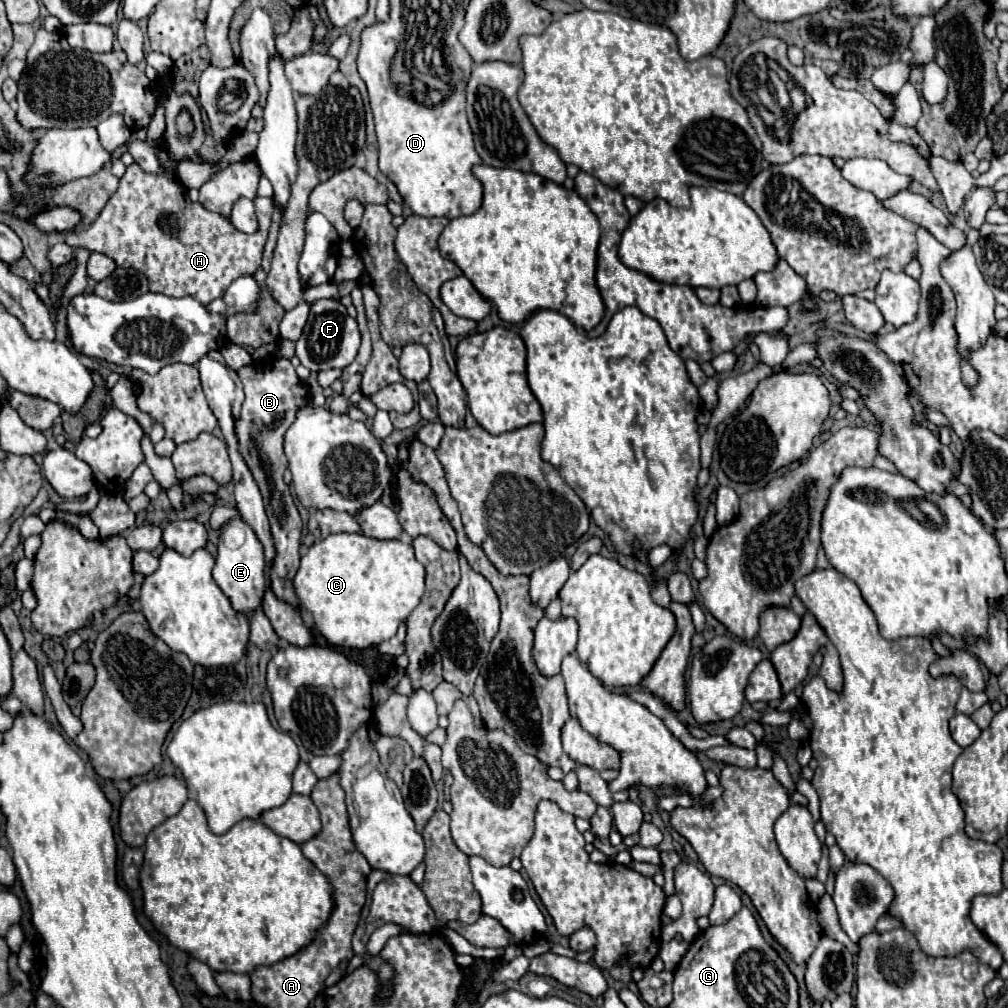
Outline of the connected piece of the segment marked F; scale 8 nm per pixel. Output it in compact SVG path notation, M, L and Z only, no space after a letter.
M318 299L310 305L310 317L302 331L302 337L296 341L296 357L310 371L326 369L344 369L350 365L360 347L360 331L356 319L346 313L346 307L338 299Z

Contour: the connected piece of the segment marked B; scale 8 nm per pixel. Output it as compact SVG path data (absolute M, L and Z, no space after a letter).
M284 357L244 365L238 369L238 377L242 379L244 393L246 393L240 415L236 419L238 447L240 447L240 455L244 455L244 461L248 463L248 469L252 471L252 477L256 479L256 485L262 493L272 535L276 541L276 559L272 569L268 571L270 587L282 601L298 607L300 603L296 599L296 591L292 591L292 575L296 575L300 565L302 519L290 495L290 489L284 483L284 471L288 467L288 461L282 451L282 437L286 429L292 425L296 411L302 407L302 391L304 391L304 403L308 401L308 389L306 389L306 383L298 379L292 363Z

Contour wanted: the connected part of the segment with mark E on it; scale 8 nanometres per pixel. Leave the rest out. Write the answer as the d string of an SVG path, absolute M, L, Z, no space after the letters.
M228 521L220 531L218 543L218 557L214 565L214 581L220 589L230 597L232 607L244 615L250 615L254 609L260 607L262 595L266 589L266 563L262 543L258 541L256 533L244 521Z

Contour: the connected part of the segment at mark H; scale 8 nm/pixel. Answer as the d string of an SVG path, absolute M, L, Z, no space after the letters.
M132 163L120 179L116 193L112 195L112 199L108 199L106 207L98 215L98 219L82 233L66 233L64 241L70 247L86 247L90 251L104 253L112 257L118 267L130 267L144 273L148 277L152 293L162 293L170 297L190 295L198 303L208 305L210 301L222 297L232 281L236 281L242 275L252 275L260 267L262 249L266 243L266 233L275 205L272 197L256 197L254 205L260 229L253 234L242 233L222 215L204 209L200 203L192 203L188 197L188 189L180 181L174 183L174 179L168 179L164 175L144 173L138 163Z

